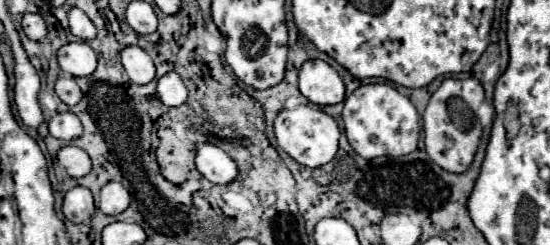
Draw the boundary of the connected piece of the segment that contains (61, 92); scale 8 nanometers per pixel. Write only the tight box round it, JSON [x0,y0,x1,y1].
[55,75,81,107]

